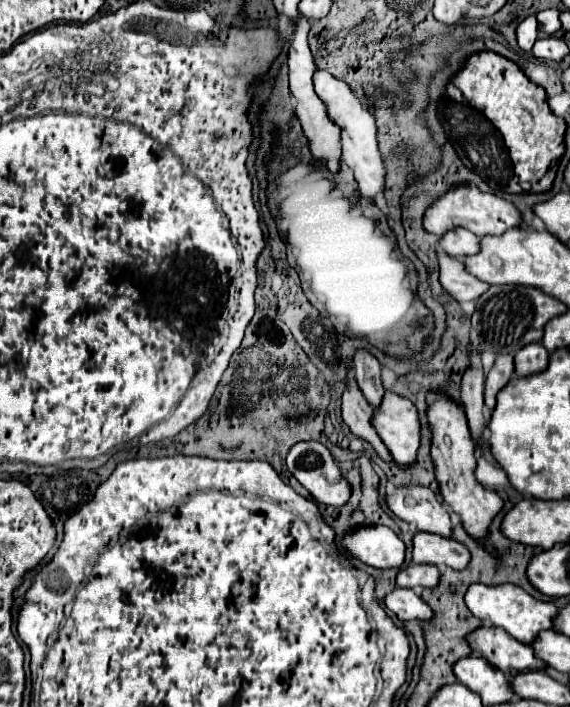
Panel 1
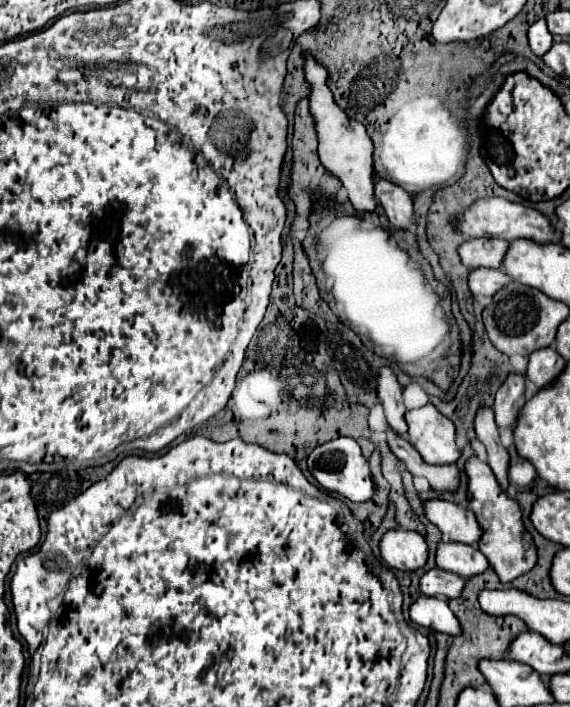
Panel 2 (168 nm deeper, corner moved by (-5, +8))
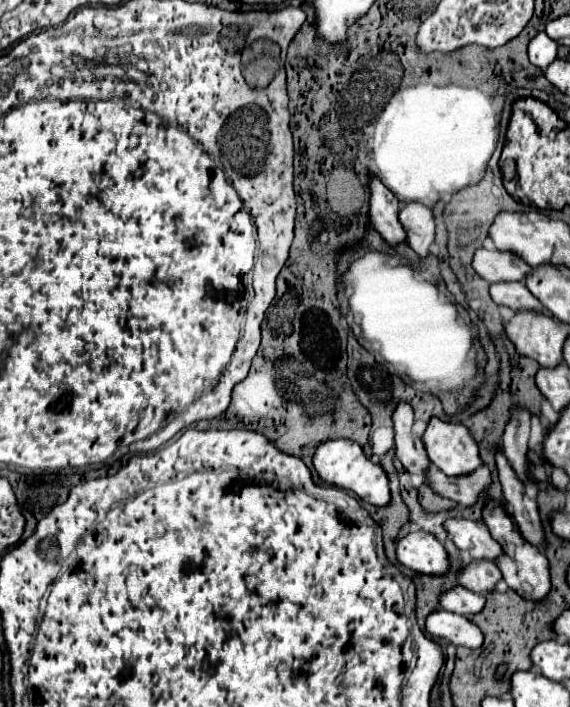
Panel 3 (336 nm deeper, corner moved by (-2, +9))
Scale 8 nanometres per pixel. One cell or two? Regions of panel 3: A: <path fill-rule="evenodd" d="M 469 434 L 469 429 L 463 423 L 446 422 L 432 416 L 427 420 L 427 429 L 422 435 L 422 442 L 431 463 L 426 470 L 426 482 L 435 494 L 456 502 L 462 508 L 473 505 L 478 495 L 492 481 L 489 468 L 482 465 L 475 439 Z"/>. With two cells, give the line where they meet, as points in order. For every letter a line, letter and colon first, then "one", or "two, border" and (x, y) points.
A: two, border (431, 464), (434, 464), (449, 476), (469, 473), (479, 465), (482, 465)

